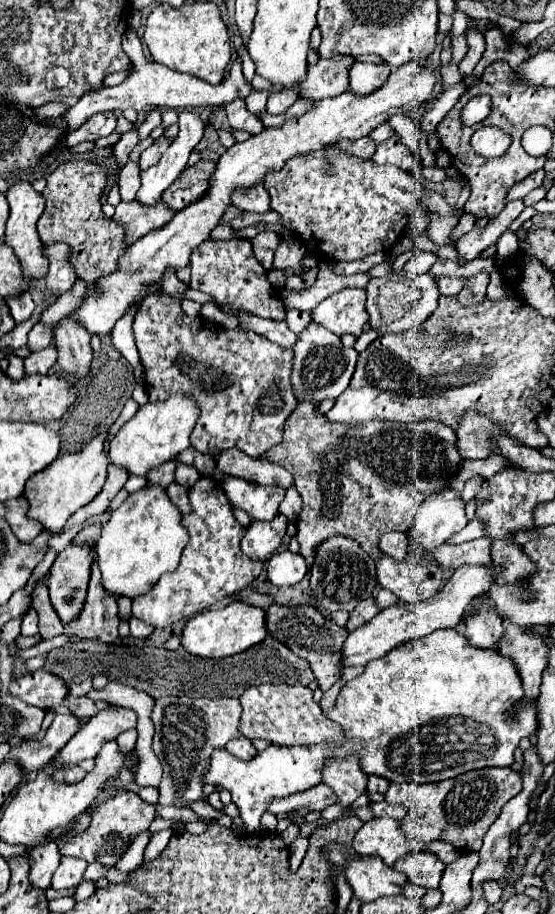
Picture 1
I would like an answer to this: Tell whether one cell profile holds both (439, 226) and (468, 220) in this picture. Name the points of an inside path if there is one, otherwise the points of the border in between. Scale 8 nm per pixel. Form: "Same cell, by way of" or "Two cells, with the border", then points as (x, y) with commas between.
Two cells, with the border (457, 241), (453, 239), (453, 233), (454, 228), (456, 228), (456, 226), (458, 225), (458, 218)

